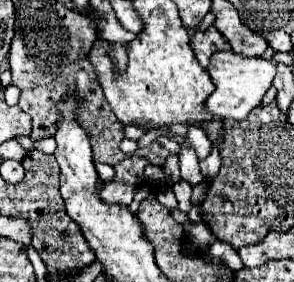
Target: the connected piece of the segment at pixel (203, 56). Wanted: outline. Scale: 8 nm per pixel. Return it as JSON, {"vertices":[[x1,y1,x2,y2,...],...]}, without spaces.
{"vertices":[[208,28,204,32,196,32,190,40,190,46,194,50,194,54,198,56,198,62,200,66,208,66,210,62,210,56,216,52,216,50,230,50,230,44,226,42,226,38,216,30,216,28]]}

